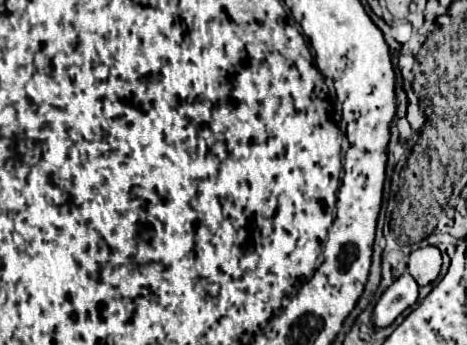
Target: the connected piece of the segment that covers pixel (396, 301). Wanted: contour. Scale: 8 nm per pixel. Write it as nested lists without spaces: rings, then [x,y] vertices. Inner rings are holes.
[[[404,273],[402,277],[398,277],[380,297],[380,301],[374,307],[376,313],[376,325],[378,327],[388,327],[394,323],[394,319],[406,311],[408,307],[412,307],[418,299],[418,285],[412,279],[412,275]]]

